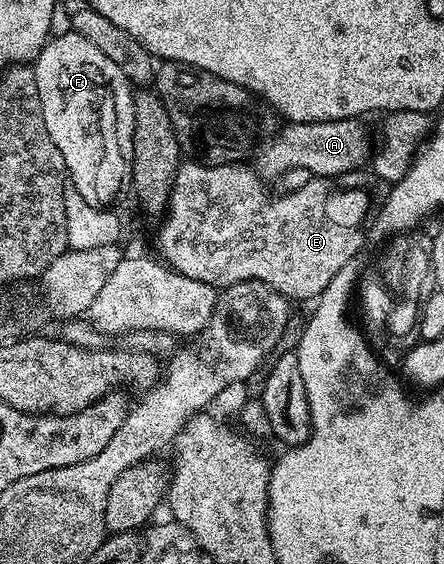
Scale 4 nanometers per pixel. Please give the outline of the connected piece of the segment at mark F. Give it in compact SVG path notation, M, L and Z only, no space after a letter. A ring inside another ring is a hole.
M74 30L51 36L47 45L41 50L39 57L33 61L37 78L37 94L41 98L41 110L45 118L45 130L49 130L49 138L53 138L53 146L61 150L61 158L65 158L70 187L85 198L95 208L111 206L119 196L119 191L128 187L133 162L133 106L135 92L127 75L93 42L81 38Z

